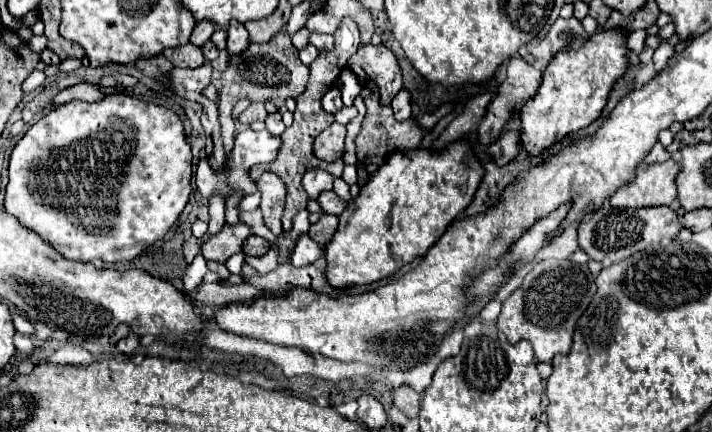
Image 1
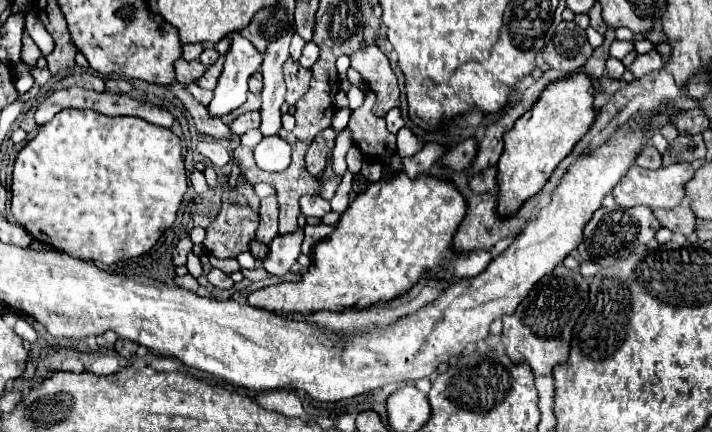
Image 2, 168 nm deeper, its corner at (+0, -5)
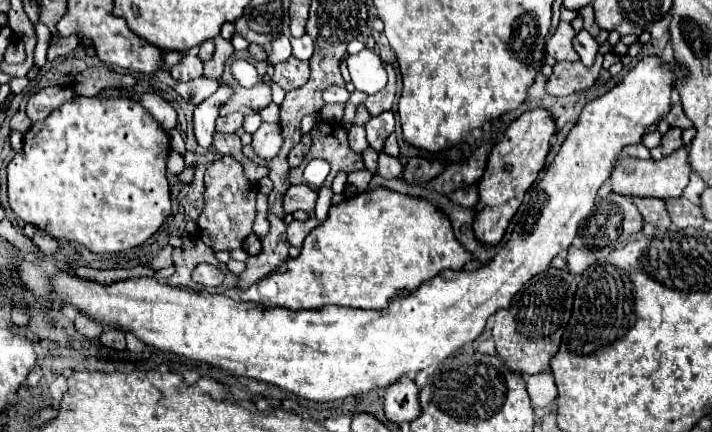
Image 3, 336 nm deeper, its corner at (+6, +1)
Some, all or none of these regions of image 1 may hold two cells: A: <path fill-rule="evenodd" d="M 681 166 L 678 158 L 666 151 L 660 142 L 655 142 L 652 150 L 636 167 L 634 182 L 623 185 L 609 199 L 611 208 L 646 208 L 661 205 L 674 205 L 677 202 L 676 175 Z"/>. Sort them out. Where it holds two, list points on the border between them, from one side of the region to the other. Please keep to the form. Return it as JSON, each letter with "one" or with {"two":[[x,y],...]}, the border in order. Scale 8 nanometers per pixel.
{"A":{"two":[[672,156],[661,162],[648,163],[643,161]]}}

